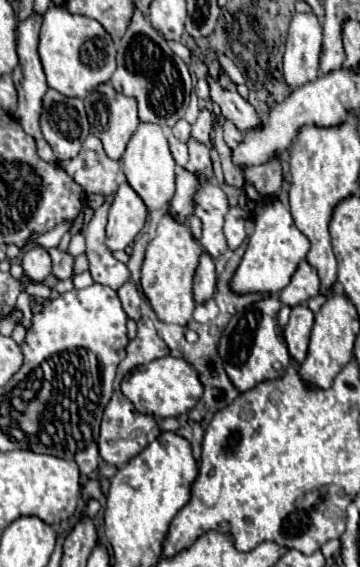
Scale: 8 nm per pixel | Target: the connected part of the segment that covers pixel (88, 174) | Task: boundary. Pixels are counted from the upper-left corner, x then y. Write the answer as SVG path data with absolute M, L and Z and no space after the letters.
M93 135L83 141L79 155L63 161L61 167L83 187L87 195L101 193L103 197L113 197L119 185L125 181L121 163L109 159L101 141Z

